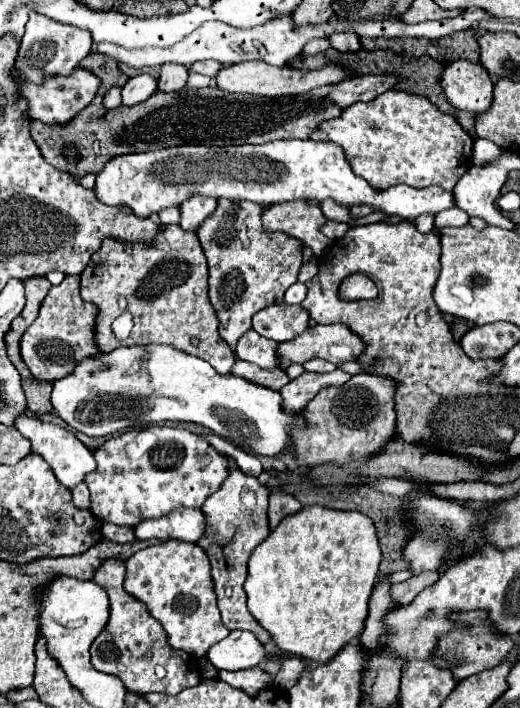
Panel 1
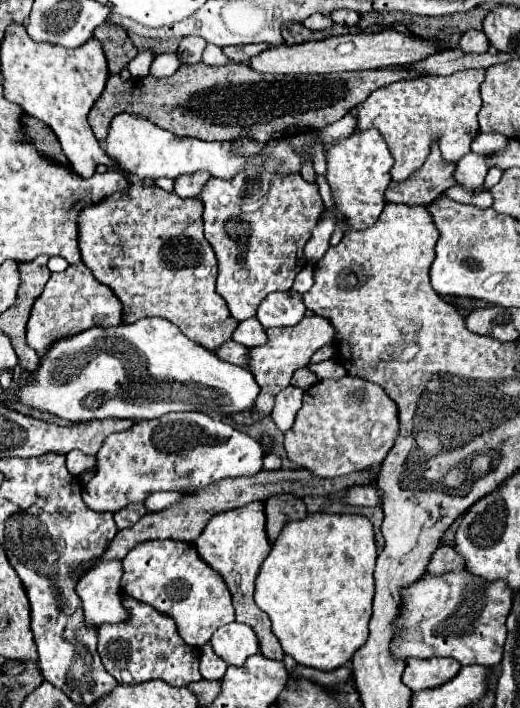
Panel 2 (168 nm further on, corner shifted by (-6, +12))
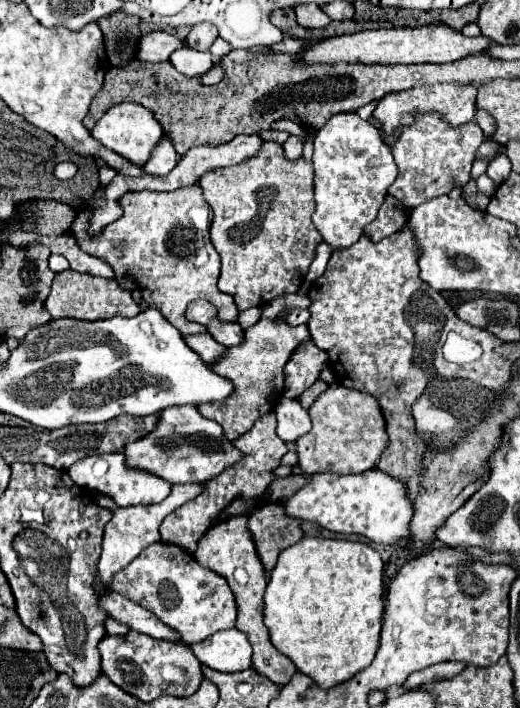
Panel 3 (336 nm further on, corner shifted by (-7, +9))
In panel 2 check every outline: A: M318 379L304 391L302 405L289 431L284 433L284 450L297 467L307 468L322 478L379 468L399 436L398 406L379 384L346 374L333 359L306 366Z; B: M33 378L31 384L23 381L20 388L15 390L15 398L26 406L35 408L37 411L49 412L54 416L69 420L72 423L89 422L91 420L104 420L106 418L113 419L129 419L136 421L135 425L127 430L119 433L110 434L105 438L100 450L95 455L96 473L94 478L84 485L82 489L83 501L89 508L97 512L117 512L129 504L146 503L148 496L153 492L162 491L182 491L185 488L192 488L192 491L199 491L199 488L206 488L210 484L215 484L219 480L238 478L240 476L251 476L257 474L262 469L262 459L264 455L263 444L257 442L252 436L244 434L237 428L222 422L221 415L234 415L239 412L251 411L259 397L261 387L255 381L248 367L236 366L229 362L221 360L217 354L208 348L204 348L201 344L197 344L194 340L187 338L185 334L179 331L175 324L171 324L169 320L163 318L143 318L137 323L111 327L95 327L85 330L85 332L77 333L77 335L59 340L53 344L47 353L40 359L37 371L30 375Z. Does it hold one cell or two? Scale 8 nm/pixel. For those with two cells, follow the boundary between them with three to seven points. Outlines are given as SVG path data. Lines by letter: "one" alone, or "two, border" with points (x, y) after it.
A: two, border (346, 374), (332, 378), (318, 381)
B: two, border (219, 417), (194, 410), (170, 411), (159, 417), (136, 421)

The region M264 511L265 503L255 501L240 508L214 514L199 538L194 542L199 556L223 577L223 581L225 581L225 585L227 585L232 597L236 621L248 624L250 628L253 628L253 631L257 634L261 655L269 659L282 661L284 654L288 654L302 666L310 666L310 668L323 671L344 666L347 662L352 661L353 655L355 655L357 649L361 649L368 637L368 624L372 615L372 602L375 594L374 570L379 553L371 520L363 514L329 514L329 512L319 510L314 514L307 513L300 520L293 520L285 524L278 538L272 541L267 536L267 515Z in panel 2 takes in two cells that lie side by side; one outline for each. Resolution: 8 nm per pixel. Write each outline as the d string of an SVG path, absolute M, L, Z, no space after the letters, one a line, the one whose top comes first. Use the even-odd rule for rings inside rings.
M255 501L240 508L214 514L194 545L201 559L223 577L232 597L236 621L253 628L257 634L261 655L282 661L284 650L277 636L273 634L269 617L254 601L254 585L258 570L272 548L272 540L267 536L267 515L264 511L265 503Z
M319 510L319 512L315 512L314 514L307 513L300 520L293 520L285 524L278 538L272 541L271 551L265 560L263 560L258 570L254 585L255 605L269 617L273 634L277 636L284 654L288 654L288 656L291 656L302 666L310 666L310 668L317 668L323 671L333 670L352 661L353 655L355 655L357 649L361 649L361 646L365 644L368 637L368 624L372 615L372 602L375 594L374 570L379 553L377 548L373 524L363 514L329 514L329 512Z

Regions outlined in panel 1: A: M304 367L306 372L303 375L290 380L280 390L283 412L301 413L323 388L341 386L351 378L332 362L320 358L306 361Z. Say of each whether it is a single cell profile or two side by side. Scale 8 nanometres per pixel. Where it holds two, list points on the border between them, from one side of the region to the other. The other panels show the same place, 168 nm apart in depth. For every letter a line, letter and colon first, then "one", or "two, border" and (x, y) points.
A: two, border (337, 368), (325, 373), (306, 372)

